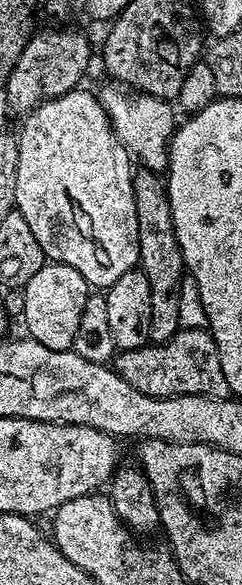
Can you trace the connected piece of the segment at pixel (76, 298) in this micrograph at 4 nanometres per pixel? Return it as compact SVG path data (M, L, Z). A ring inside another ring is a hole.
M49 261L22 288L25 308L22 320L27 337L34 339L51 350L70 350L74 344L74 336L78 332L78 320L82 320L82 308L90 293L88 281L82 272L70 268L61 262Z

